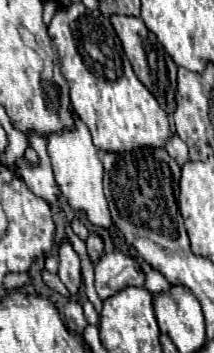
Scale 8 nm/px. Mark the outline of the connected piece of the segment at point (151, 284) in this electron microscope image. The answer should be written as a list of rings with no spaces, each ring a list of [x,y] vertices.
[[[140,261],[140,265],[142,265],[142,271],[146,273],[146,289],[148,291],[158,293],[158,291],[166,291],[166,287],[170,287],[170,283],[158,271],[154,271],[148,263]]]

